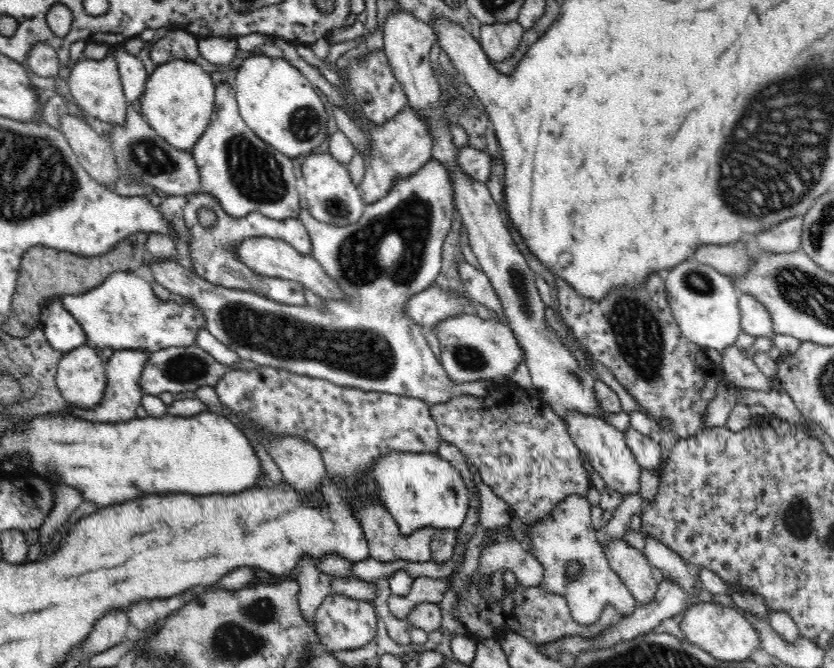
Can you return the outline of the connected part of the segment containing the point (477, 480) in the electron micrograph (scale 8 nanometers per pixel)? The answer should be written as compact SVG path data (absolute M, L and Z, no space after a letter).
M467 461L466 466L472 474L472 481L478 492L480 492L481 500L481 513L480 513L480 523L485 528L498 528L498 526L506 526L510 524L510 516L512 516L513 511L504 502L504 499L498 498L496 494L486 486L481 480L480 474L478 474L478 468L474 466L471 462Z

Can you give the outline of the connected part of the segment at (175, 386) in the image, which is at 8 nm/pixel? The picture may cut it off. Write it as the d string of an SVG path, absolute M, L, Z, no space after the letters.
M196 344L190 348L170 347L154 352L146 360L142 374L138 378L138 387L142 394L159 396L163 392L180 393L195 391L201 386L213 387L230 368L219 364L210 354L207 354Z

